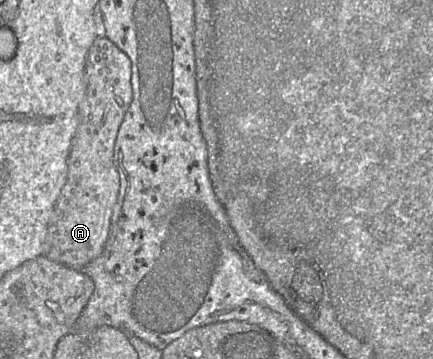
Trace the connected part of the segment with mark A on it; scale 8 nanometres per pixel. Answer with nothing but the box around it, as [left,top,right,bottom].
[42,36,132,271]

